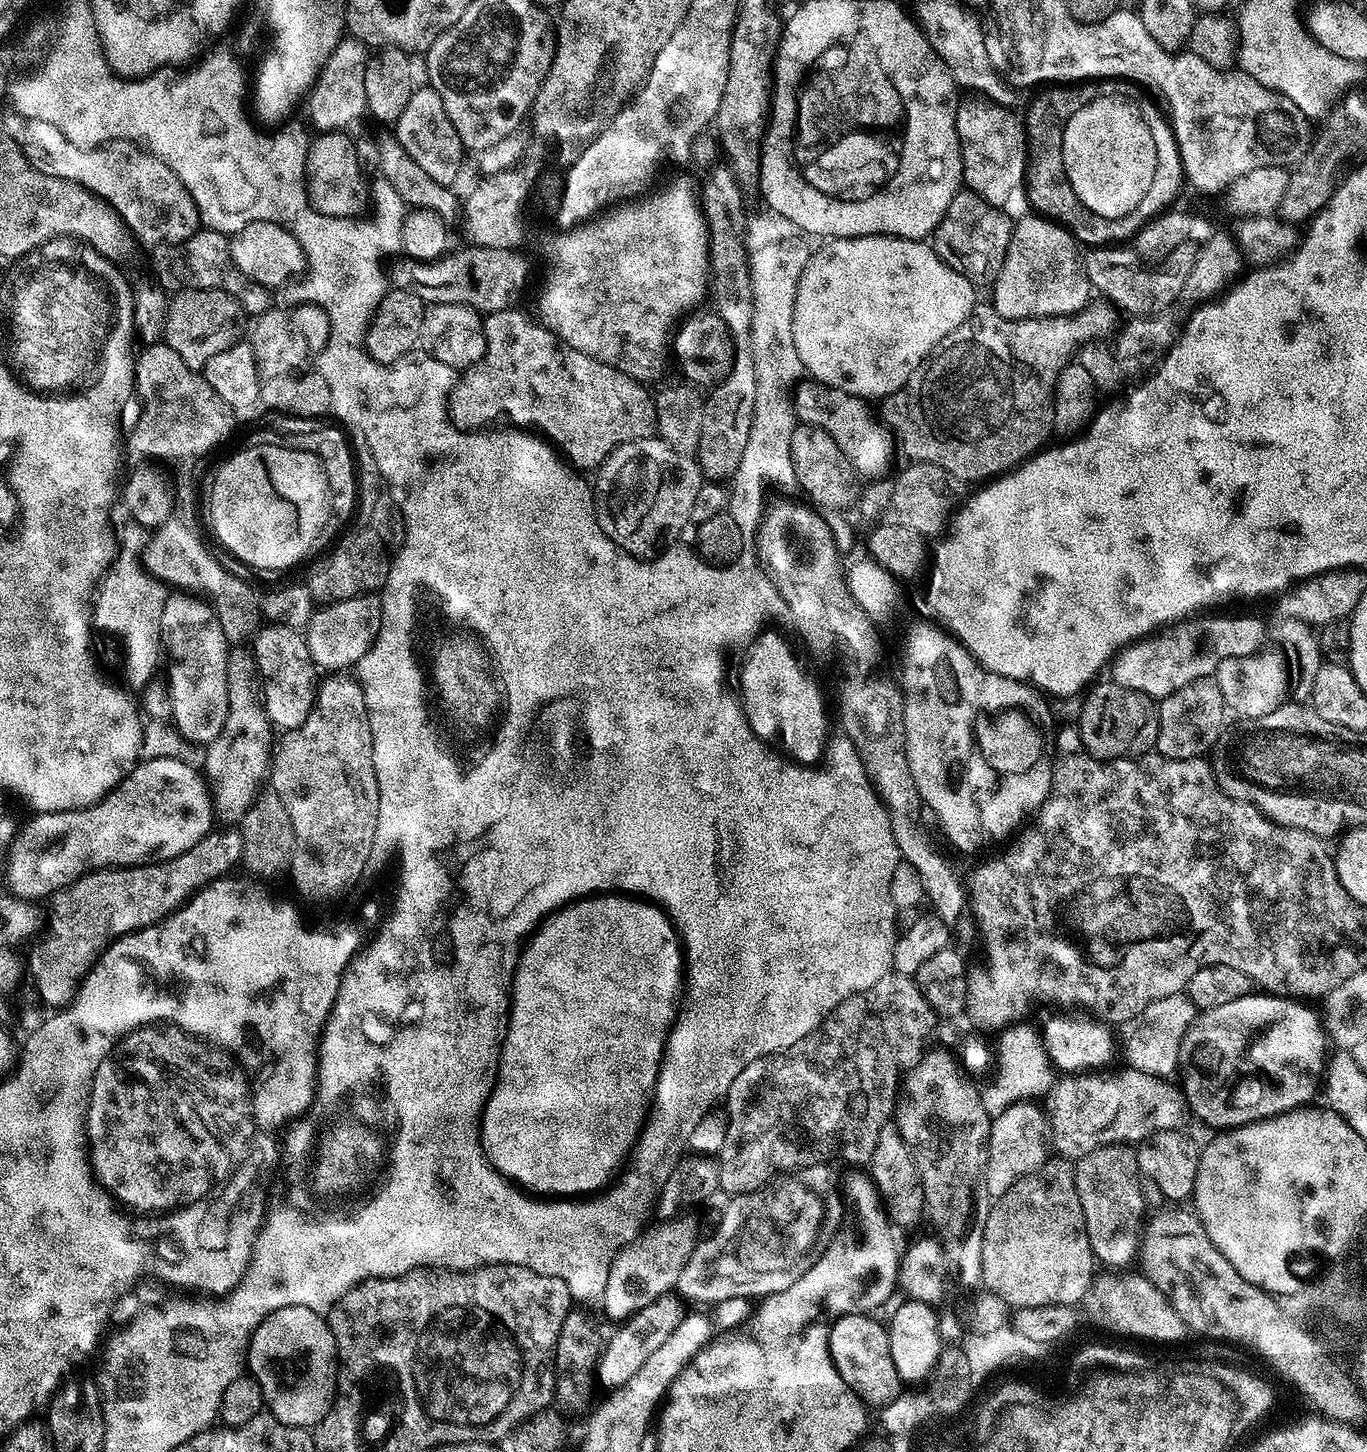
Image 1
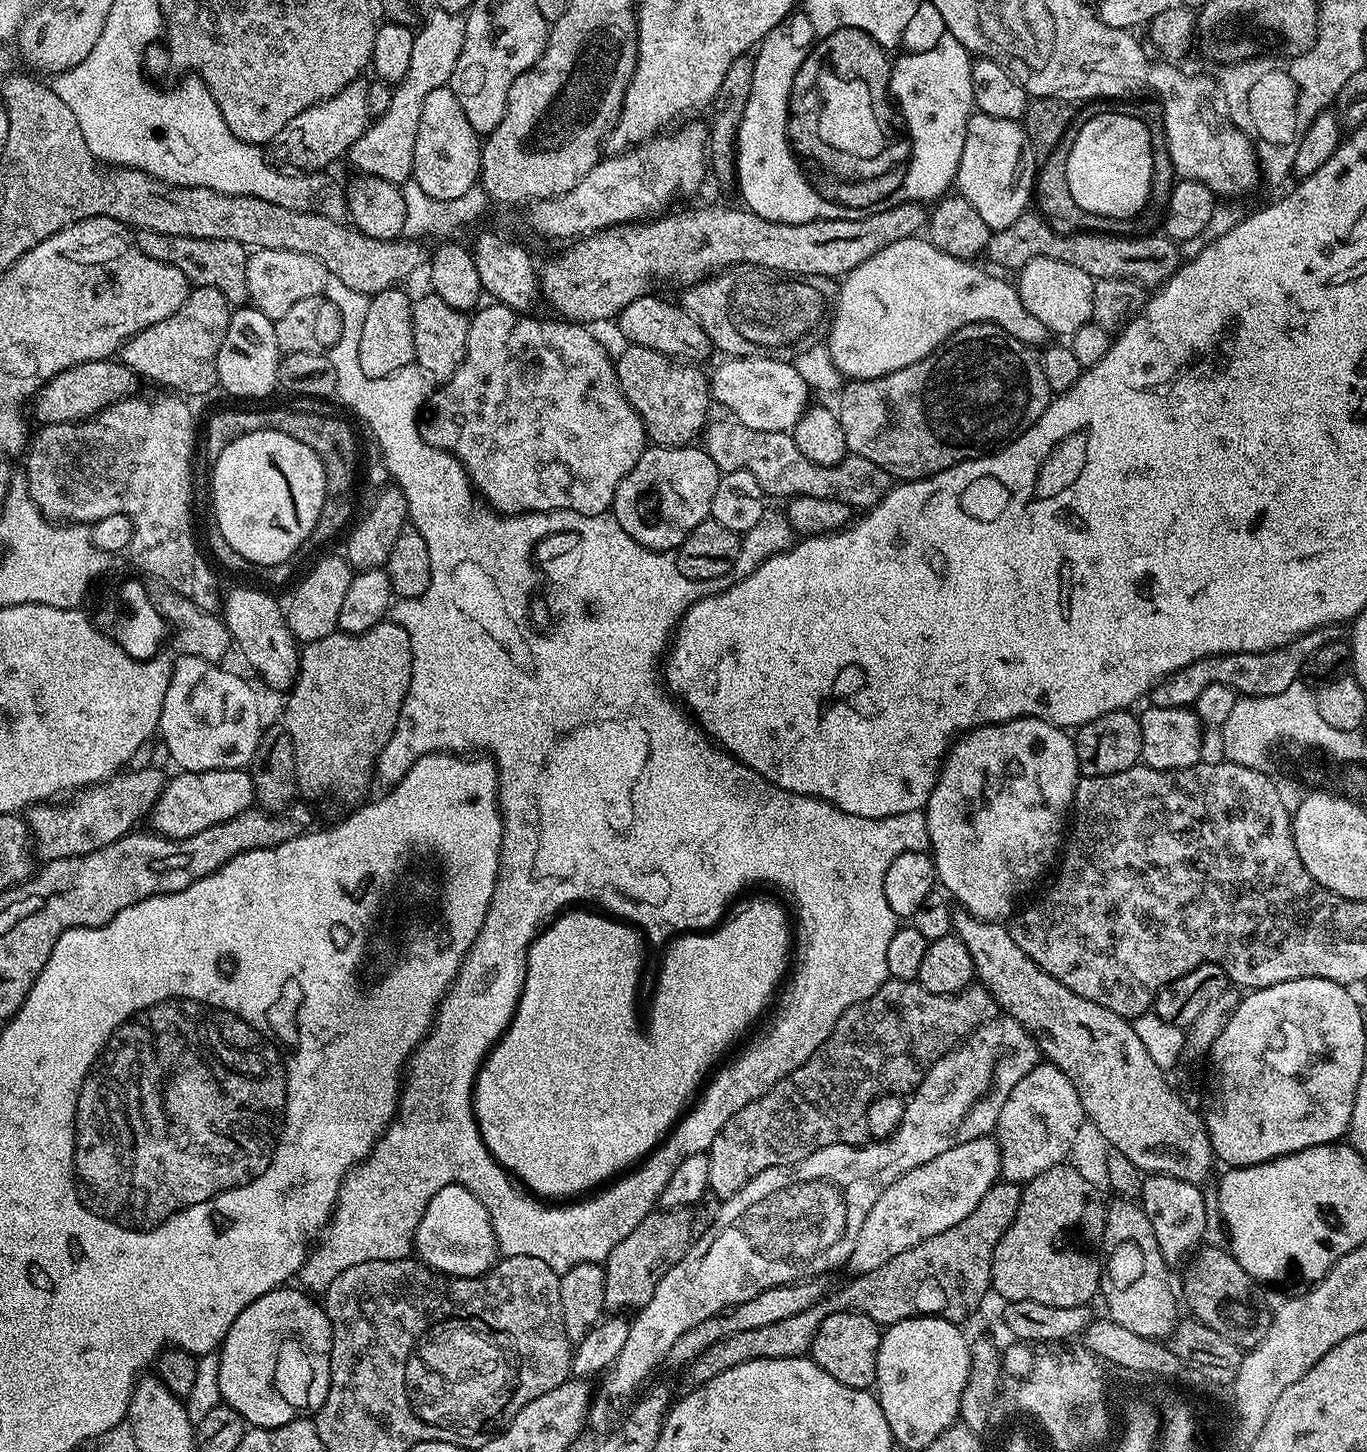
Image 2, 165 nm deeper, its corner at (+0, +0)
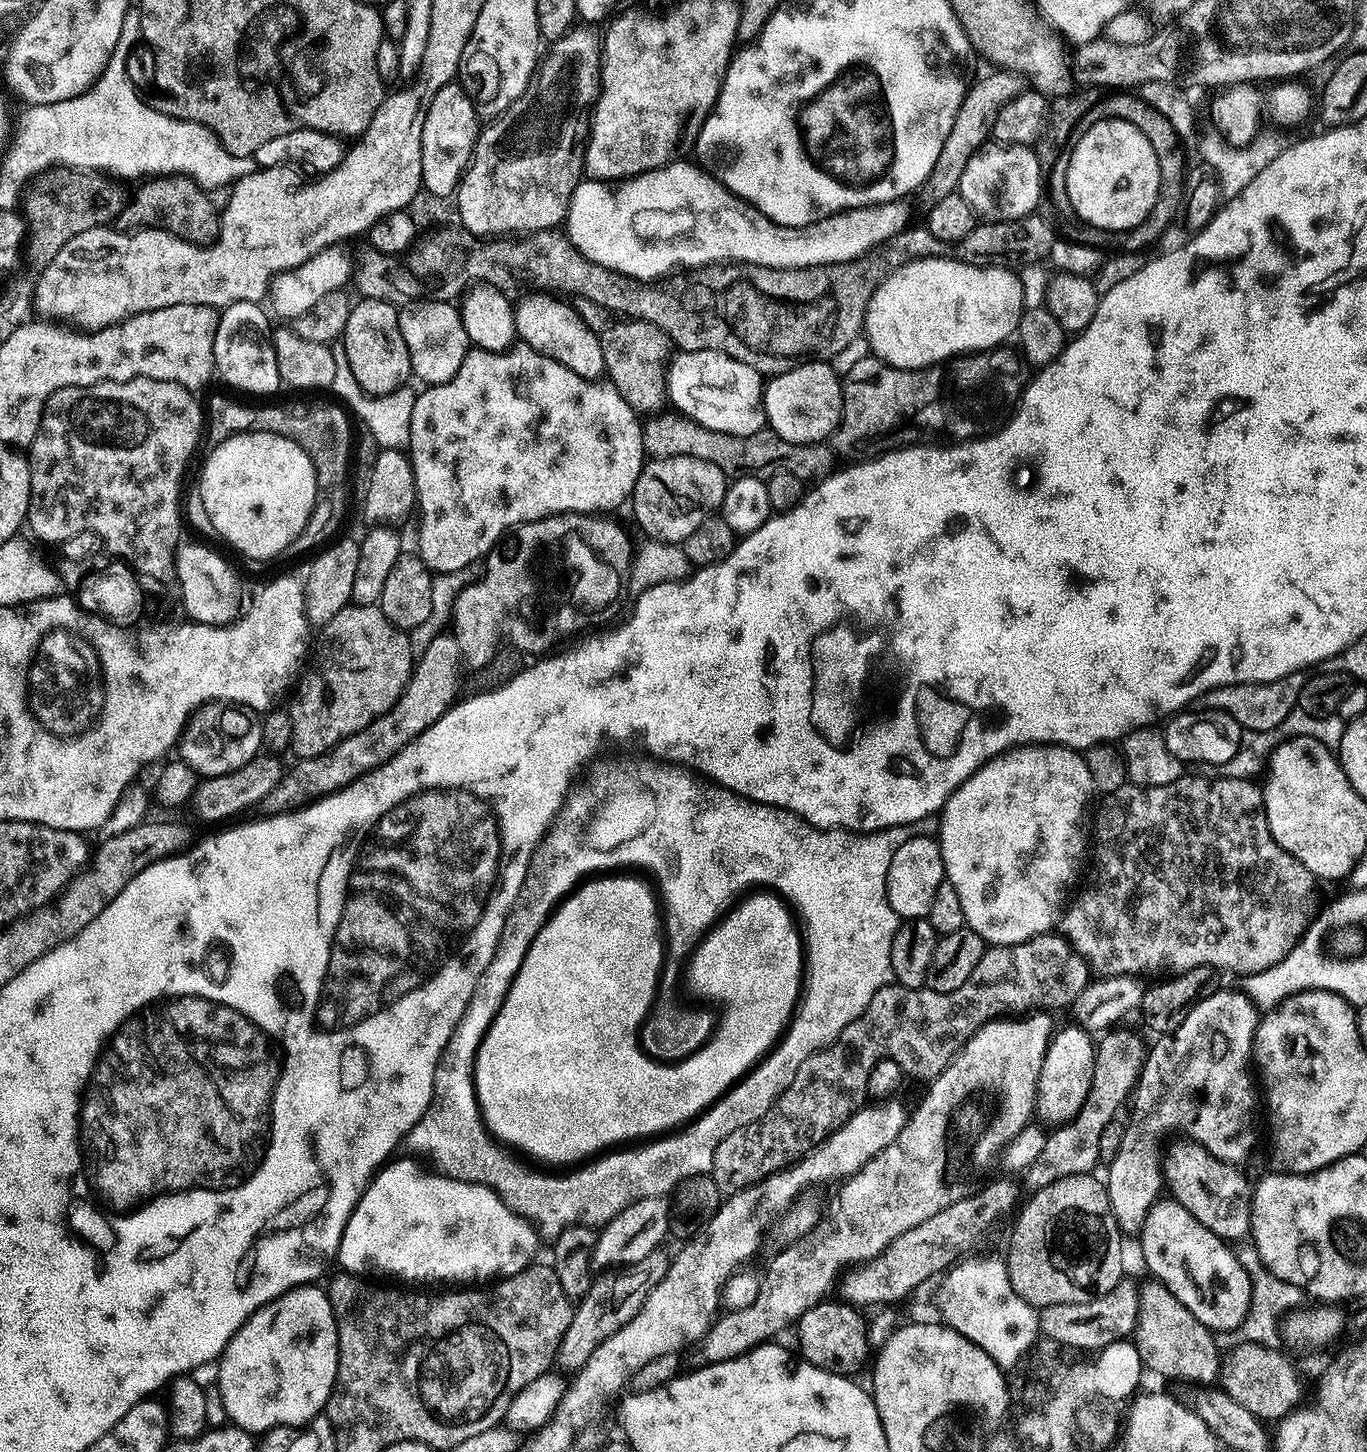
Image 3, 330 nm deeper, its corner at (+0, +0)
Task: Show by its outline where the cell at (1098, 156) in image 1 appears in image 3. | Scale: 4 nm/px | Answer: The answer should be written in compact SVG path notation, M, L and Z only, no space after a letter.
M1103 120L1102 122L1094 122L1094 126L1090 126L1090 130L1086 130L1086 134L1082 134L1082 138L1078 138L1071 145L1070 170L1066 170L1066 194L1070 194L1072 212L1075 213L1075 215L1080 215L1090 227L1101 228L1104 232L1131 233L1132 228L1138 226L1146 218L1146 214L1150 214L1150 210L1158 198L1159 189L1158 154L1154 154L1154 146L1150 146L1150 141L1146 138L1146 134L1142 134L1142 130L1138 130L1138 126L1134 126L1130 122L1126 122L1125 120Z

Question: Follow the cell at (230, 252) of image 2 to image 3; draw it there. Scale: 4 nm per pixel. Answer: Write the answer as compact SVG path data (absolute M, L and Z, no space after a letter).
M162 176L148 178L136 197L116 215L115 227L122 232L135 232L141 228L155 228L163 225L191 244L215 244L220 239L220 212L218 204L211 200L209 193L194 180L186 176Z

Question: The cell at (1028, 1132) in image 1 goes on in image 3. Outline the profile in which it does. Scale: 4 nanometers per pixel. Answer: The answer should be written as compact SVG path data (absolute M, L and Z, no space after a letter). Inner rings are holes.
M1079 1026L1064 1028L1051 1037L1042 1062L1042 1070L1036 1083L1036 1105L1034 1112L1041 1116L1048 1126L1061 1126L1073 1120L1086 1102L1090 1082L1094 1078L1096 1044L1093 1037ZM1057 1035L1057 1036L1056 1036Z

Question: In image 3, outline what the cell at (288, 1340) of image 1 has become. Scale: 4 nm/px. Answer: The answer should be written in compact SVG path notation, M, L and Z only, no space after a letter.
M315 1283L291 1288L274 1298L241 1326L220 1355L220 1400L231 1423L245 1432L263 1434L272 1428L303 1426L328 1407L328 1399L338 1374L338 1326L323 1287Z

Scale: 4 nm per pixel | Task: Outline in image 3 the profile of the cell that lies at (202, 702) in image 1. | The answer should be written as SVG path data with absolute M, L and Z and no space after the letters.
M211 702L202 704L192 713L189 721L180 733L178 741L179 759L185 760L201 777L221 776L227 772L238 770L246 766L261 751L264 735L260 729L261 717L253 708L245 708L242 704L229 704L227 702Z

